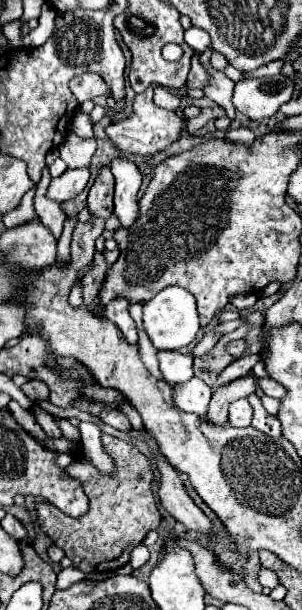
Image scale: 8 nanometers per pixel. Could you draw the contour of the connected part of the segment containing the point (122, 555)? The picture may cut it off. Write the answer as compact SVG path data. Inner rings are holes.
M101 436L105 452L115 462L113 474L103 474L97 470L85 456L73 456L73 462L65 468L65 474L79 480L89 496L89 512L79 520L67 518L63 512L47 502L35 502L37 524L41 530L65 550L67 558L71 558L73 566L85 574L95 572L113 572L123 568L129 562L129 548L133 550L143 542L147 532L155 530L161 522L161 514L155 506L155 498L151 494L151 464L149 458L143 456L133 444L119 440L115 436Z

